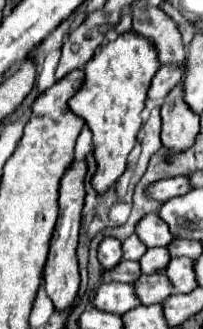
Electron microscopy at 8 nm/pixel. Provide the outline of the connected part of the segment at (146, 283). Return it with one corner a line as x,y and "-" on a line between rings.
152,273
152,275
140,275
134,281
134,293
142,305
152,305
162,303
172,293
172,287
168,279
164,279
164,275

